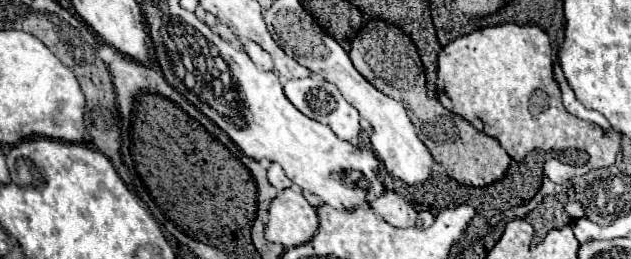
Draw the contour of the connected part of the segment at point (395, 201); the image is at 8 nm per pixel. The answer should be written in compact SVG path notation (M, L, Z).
M385 191L381 199L371 203L371 209L393 227L415 227L417 211L399 195Z

